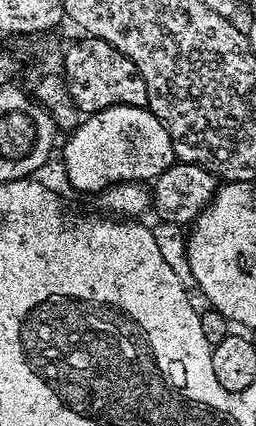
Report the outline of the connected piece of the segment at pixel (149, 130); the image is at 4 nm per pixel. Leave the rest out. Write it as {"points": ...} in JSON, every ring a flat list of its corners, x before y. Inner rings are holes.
{"points":[[110,107,88,114,66,137,63,171,79,191,102,193,119,183,146,184,176,162,173,141,146,107]]}

